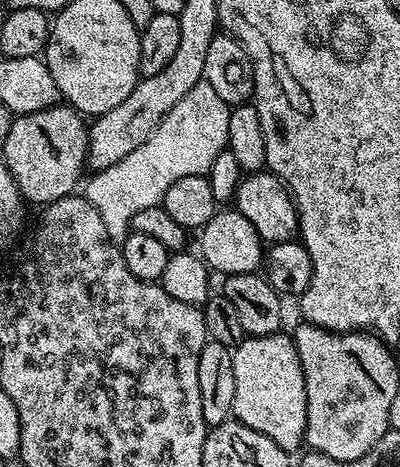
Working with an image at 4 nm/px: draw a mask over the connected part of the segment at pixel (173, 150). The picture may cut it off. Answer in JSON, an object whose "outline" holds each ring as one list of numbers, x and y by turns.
{"outline":[[196,84,194,90,190,90,190,94,186,94,186,98,182,98,182,102,178,102,178,106,174,106,174,110,162,118,160,125,152,131,150,138,146,138,146,142,142,142,142,146,138,146,138,150,130,150,122,162,114,162,114,166,93,171,92,177,87,177,88,185,86,180,82,195,90,202,90,206,94,206,94,210,98,210,98,218,102,218,106,234,110,234,113,244,123,245,132,231,134,214,163,205,166,190,170,190,178,178,208,175,210,166,214,166,214,158,227,149,231,113,229,104,222,102,222,98,218,98,218,93,209,84]]}

